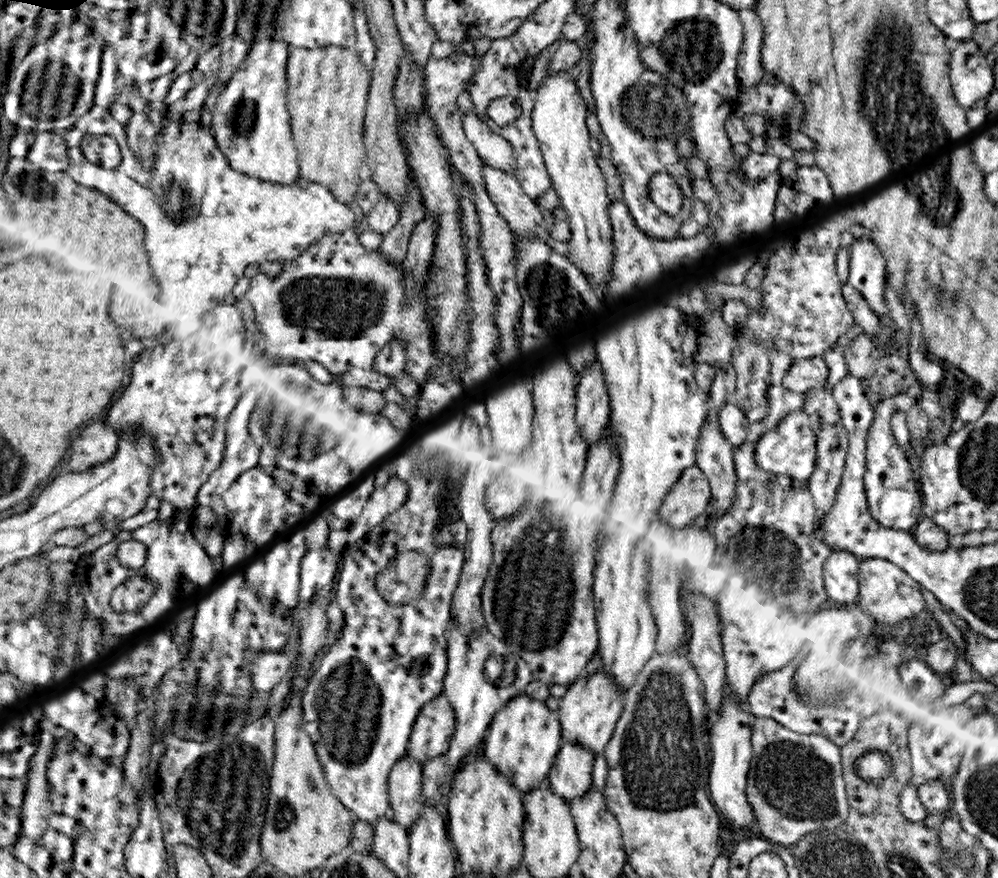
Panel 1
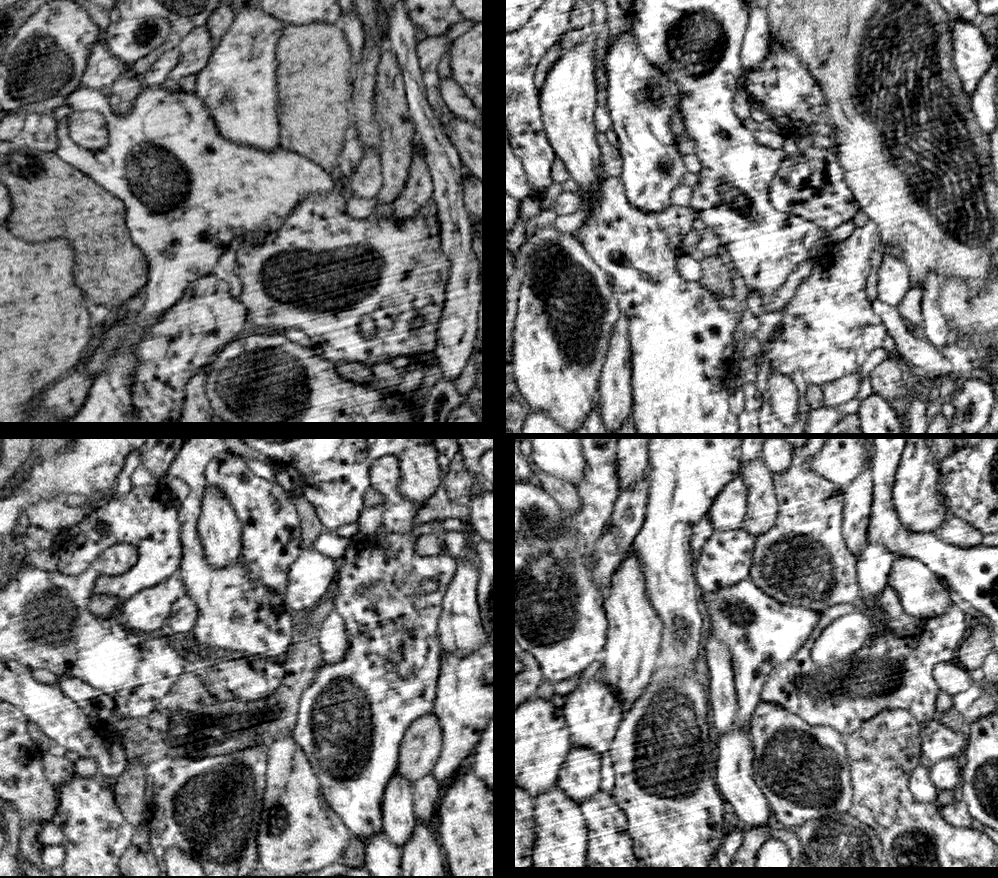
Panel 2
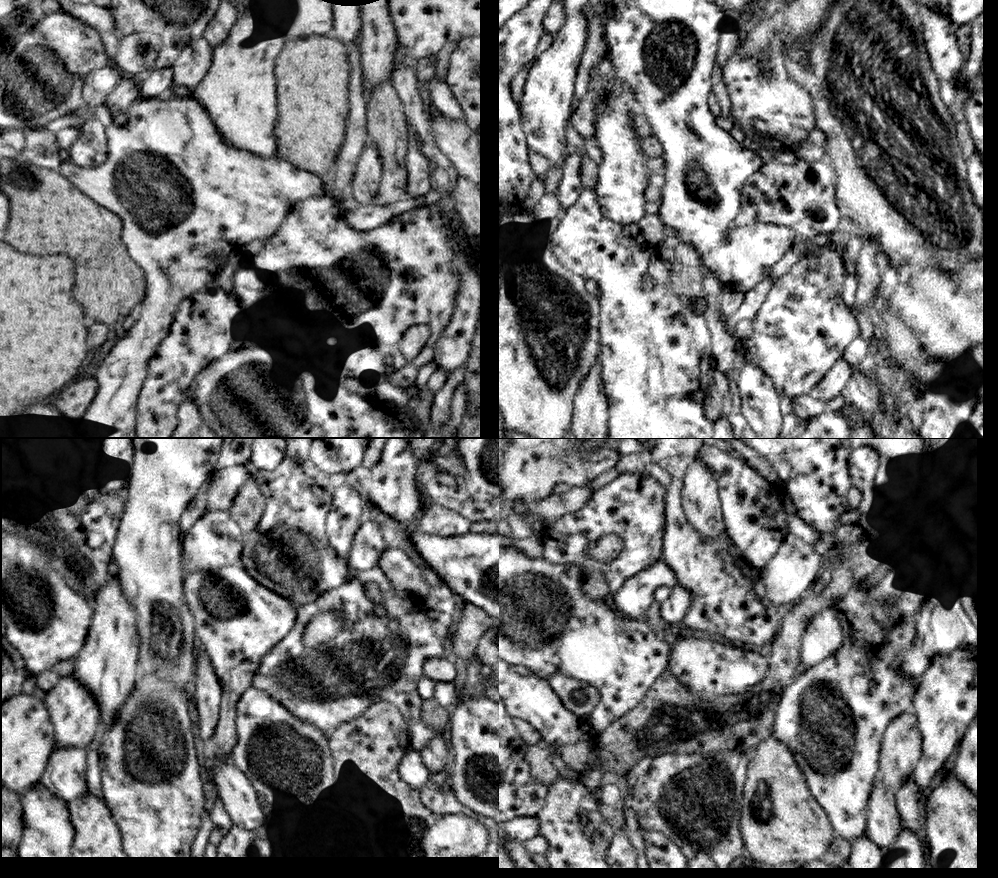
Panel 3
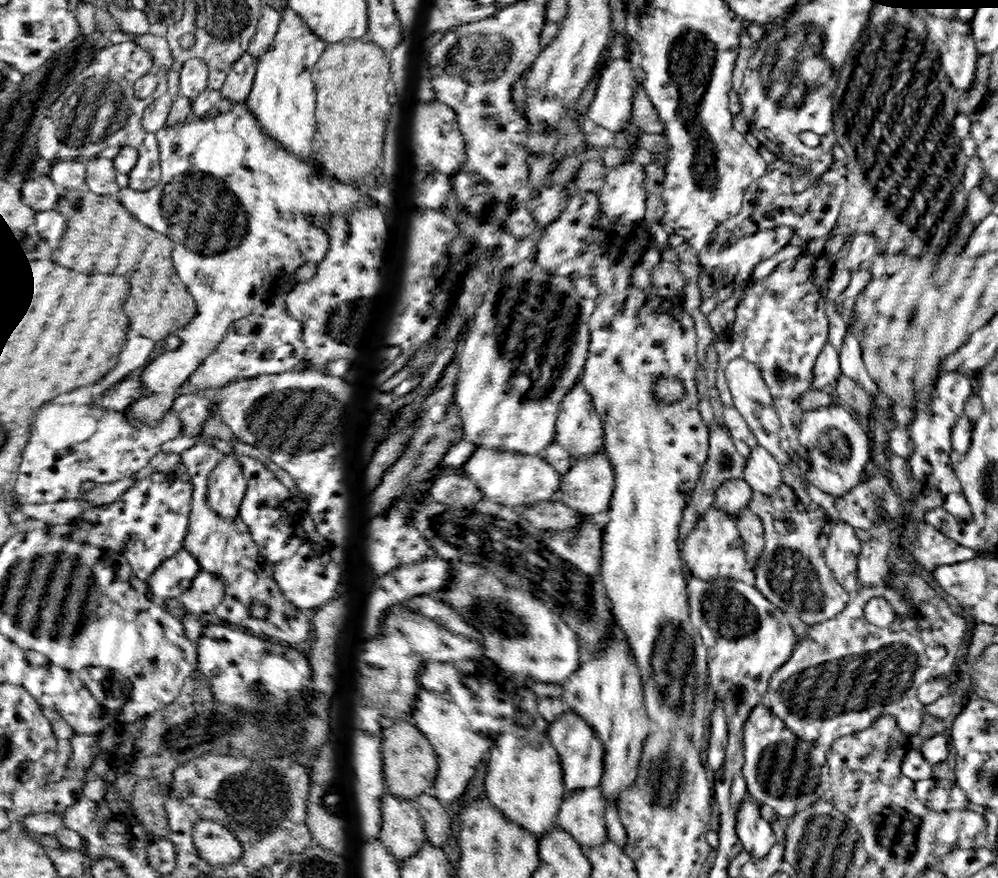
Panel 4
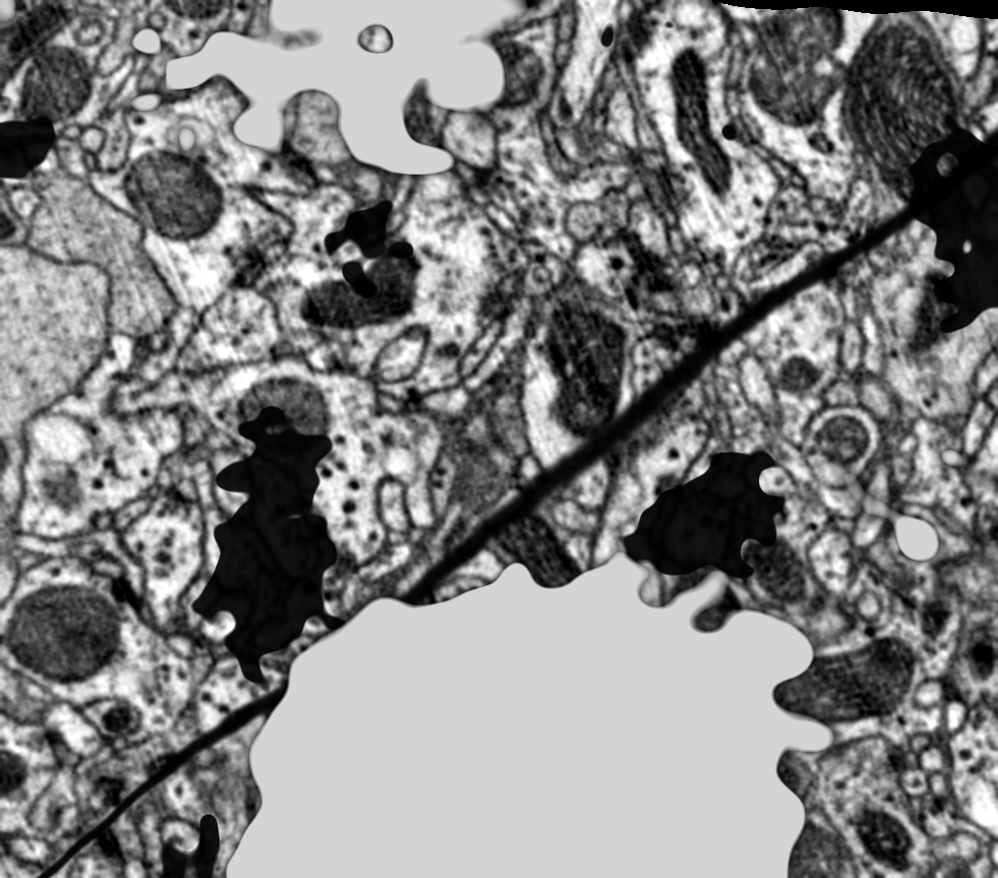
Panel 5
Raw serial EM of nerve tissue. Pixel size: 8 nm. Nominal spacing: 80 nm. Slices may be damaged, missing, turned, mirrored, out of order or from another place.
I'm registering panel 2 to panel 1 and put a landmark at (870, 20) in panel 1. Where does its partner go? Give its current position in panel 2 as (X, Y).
(881, 9)

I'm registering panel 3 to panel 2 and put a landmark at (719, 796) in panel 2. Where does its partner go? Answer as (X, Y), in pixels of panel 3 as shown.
(205, 785)

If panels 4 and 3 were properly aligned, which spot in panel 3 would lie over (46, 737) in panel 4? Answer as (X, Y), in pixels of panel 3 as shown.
(517, 744)

